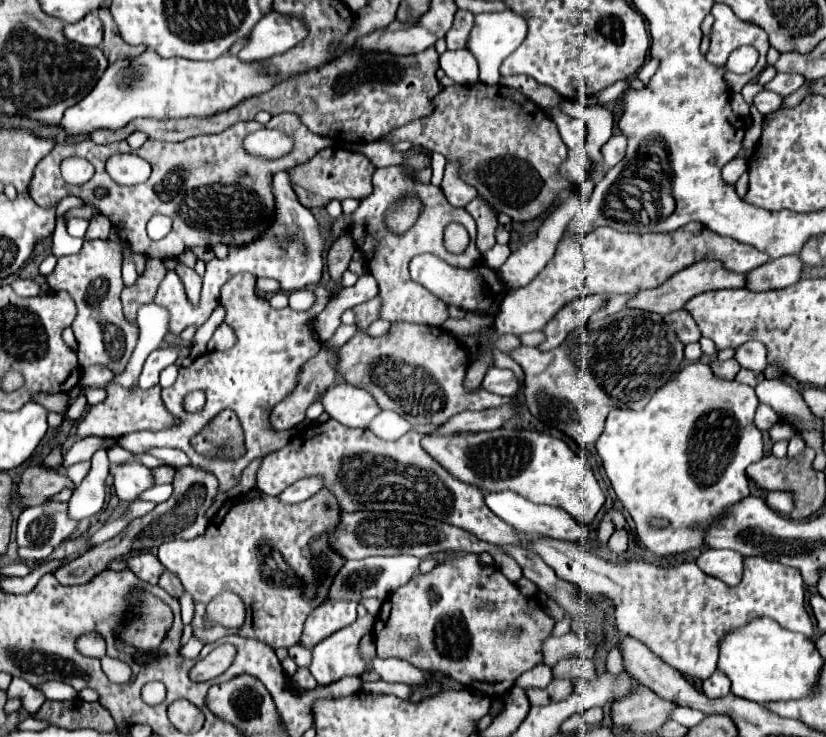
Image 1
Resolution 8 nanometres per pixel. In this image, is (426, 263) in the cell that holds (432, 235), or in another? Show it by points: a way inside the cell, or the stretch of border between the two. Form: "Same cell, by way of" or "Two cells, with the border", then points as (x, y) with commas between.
Two cells, with the border (429, 291), (410, 277), (408, 267), (412, 266), (414, 257), (431, 253), (447, 262), (447, 264), (454, 266)

